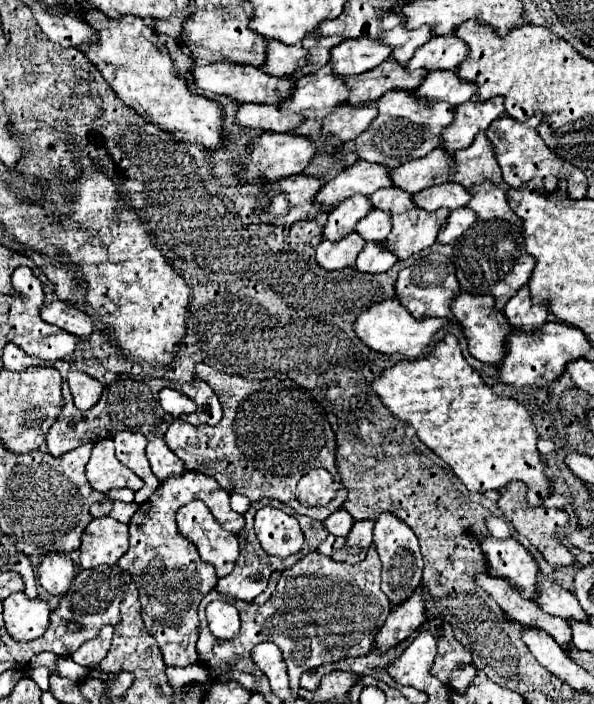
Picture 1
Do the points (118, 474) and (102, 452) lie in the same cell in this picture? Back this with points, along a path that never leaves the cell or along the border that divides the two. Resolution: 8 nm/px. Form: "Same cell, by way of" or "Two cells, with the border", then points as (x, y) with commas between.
Same cell, by way of (112, 462)

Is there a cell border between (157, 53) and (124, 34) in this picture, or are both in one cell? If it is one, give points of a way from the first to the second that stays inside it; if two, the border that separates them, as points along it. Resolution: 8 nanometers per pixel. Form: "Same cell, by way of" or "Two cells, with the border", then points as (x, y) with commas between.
Same cell, by way of (139, 44)

